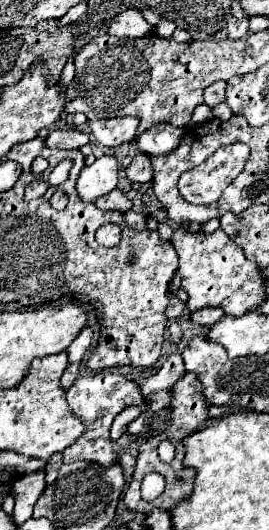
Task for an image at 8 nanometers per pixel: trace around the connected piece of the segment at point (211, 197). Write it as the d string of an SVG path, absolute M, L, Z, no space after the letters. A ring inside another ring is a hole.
M231 143L231 145L225 145L225 147L219 147L211 157L205 159L205 163L201 163L197 169L191 169L191 171L185 171L183 177L179 177L179 193L183 199L187 199L189 203L193 205L207 205L207 203L213 203L215 199L221 197L223 189L241 173L245 161L249 157L249 147L243 145L243 143Z

